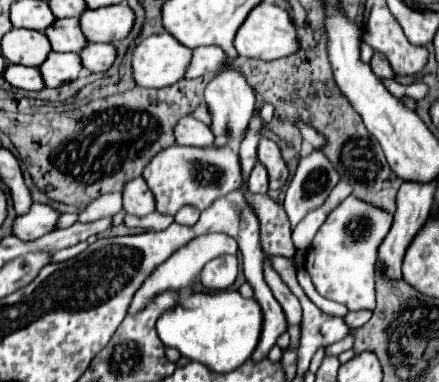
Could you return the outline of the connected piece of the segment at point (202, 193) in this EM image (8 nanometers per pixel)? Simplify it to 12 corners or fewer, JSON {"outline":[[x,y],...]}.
{"outline":[[173,145],[143,173],[157,211],[241,187],[231,147]]}

